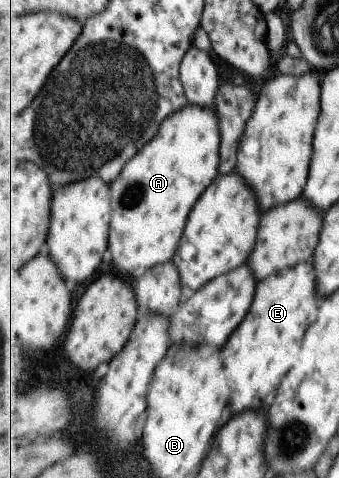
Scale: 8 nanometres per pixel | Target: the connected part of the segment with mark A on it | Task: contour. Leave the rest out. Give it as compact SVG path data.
M189 104L184 110L171 114L160 126L159 133L128 162L124 174L111 183L112 202L112 234L110 245L110 262L116 268L135 282L148 270L170 262L176 256L180 246L180 238L187 228L188 219L192 209L206 192L206 188L219 176L222 164L221 146L223 145L222 132L220 131L220 114L216 106L198 106Z

